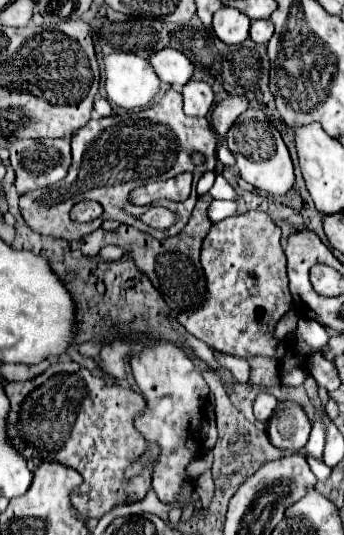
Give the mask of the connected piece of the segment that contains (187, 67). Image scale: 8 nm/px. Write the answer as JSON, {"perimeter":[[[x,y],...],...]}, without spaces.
{"perimeter":[[[165,47],[161,51],[153,51],[149,55],[149,63],[151,63],[153,71],[157,73],[157,77],[169,85],[183,87],[193,75],[191,61],[181,51],[171,49],[171,47]]]}

